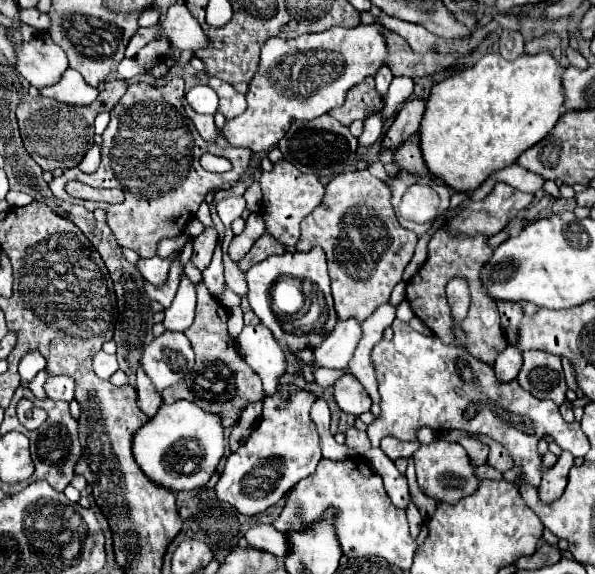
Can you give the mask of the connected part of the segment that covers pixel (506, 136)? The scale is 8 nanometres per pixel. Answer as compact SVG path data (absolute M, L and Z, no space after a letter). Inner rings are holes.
M499 52L485 54L475 66L457 72L439 82L427 98L427 110L421 122L421 148L425 148L425 164L445 180L453 190L473 192L493 170L511 166L525 150L541 142L557 124L565 102L561 66L551 52L521 54L517 60L505 60Z

